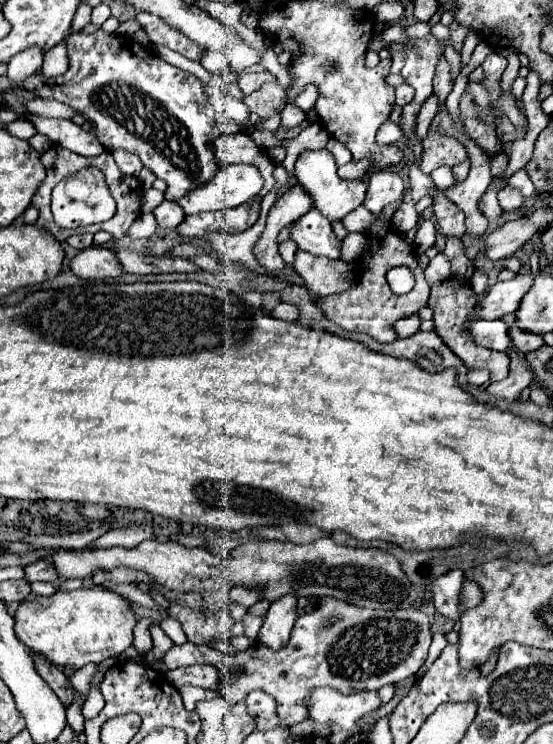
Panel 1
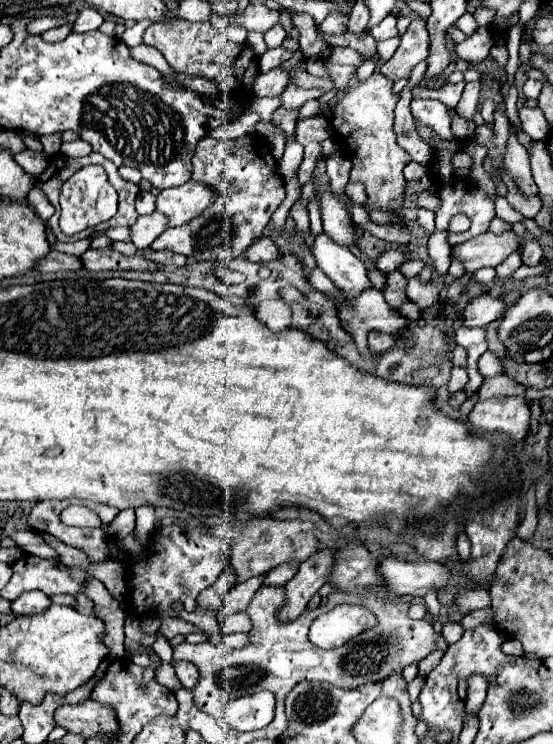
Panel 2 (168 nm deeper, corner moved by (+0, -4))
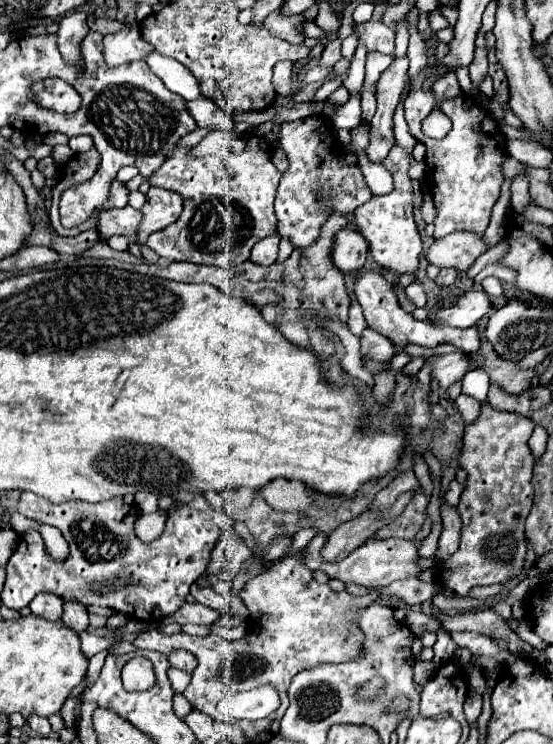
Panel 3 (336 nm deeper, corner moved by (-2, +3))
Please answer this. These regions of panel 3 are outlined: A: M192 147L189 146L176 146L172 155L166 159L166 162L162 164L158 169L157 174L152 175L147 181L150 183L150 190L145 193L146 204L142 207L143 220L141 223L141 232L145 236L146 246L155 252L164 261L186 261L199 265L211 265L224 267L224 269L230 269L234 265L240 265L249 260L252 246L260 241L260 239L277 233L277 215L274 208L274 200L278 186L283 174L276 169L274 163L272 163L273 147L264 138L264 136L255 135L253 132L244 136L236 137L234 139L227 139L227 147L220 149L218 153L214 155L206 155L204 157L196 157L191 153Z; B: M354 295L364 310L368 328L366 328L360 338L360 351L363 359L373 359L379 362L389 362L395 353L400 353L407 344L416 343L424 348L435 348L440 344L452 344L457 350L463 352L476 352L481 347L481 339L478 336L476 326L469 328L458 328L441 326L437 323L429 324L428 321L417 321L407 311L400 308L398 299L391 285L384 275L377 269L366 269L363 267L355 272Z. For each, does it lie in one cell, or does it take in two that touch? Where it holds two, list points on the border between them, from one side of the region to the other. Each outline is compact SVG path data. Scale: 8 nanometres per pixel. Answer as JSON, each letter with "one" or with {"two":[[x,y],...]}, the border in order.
{"A":{"two":[[150,186],[175,190],[183,198],[183,205],[179,216],[173,222],[146,237]]},"B":{"two":[[368,328],[373,328],[385,335],[394,344],[395,352]]}}

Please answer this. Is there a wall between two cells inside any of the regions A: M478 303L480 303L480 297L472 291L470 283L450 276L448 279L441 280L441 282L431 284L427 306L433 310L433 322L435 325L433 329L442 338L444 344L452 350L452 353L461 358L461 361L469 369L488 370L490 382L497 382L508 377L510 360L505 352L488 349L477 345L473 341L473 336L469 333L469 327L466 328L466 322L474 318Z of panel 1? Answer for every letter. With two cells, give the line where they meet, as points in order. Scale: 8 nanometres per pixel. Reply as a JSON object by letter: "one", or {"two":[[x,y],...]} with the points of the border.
{"A":"one"}

